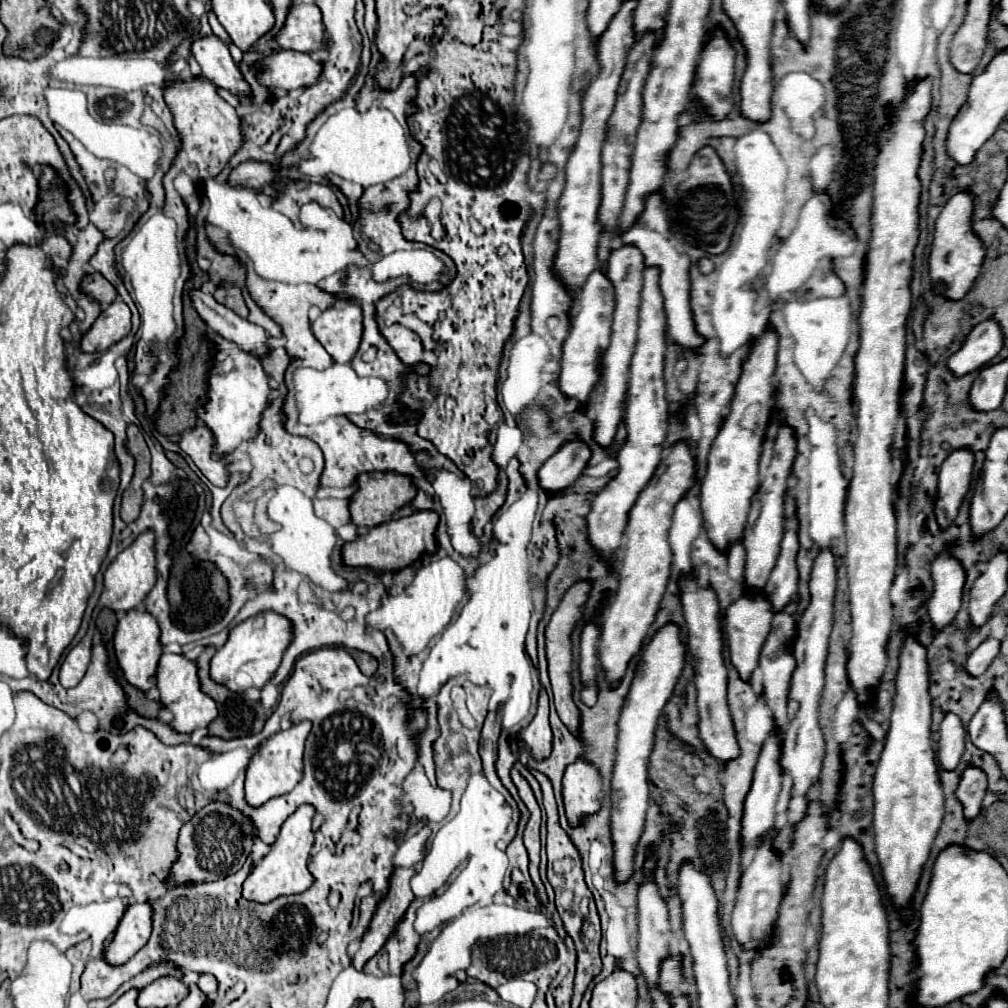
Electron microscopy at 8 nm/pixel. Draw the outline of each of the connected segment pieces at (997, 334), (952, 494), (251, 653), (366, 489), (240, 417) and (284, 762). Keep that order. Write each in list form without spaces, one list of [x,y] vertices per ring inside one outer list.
[[[997,319],[979,323],[967,337],[965,345],[947,361],[955,375],[965,375],[989,363],[1003,347],[1003,329]]]
[[[959,447],[943,461],[939,473],[939,497],[935,503],[937,523],[947,527],[955,521],[959,507],[969,491],[975,453],[969,447]]]
[[[275,611],[259,613],[231,629],[227,643],[221,649],[217,649],[215,657],[211,659],[211,677],[217,683],[223,683],[225,687],[229,687],[231,691],[243,693],[247,687],[239,683],[239,677],[247,675],[251,679],[251,685],[259,689],[277,671],[283,659],[283,653],[287,651],[291,641],[293,641],[293,623],[285,615]]]
[[[363,473],[359,475],[357,483],[359,483],[359,489],[351,497],[351,519],[359,527],[375,527],[385,521],[391,521],[393,515],[401,507],[409,505],[417,495],[413,477],[403,473]]]
[[[209,333],[209,339],[217,343],[217,357],[213,361],[211,383],[209,383],[209,403],[199,409],[199,419],[209,425],[215,433],[215,455],[225,457],[241,441],[249,441],[259,433],[259,421],[263,411],[269,407],[269,375],[265,373],[261,361],[245,351],[239,351],[235,343],[221,339],[215,333]]]
[[[301,721],[291,729],[279,731],[261,743],[259,751],[253,755],[253,759],[247,765],[245,799],[249,805],[257,807],[265,803],[269,797],[285,795],[303,779],[303,751],[305,751],[305,741],[311,733],[311,725],[313,725],[311,721]]]

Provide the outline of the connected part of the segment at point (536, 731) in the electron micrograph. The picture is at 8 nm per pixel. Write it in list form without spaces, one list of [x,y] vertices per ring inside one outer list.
[[[541,691],[537,715],[527,729],[521,731],[525,741],[525,751],[535,759],[545,759],[551,753],[551,727],[549,727],[549,699],[547,693]]]

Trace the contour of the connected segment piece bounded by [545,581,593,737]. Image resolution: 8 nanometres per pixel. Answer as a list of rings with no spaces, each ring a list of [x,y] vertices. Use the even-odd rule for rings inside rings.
[[[579,581],[573,587],[567,589],[567,593],[563,595],[557,611],[553,613],[547,629],[545,629],[545,637],[547,637],[547,661],[549,661],[549,677],[551,677],[551,685],[553,685],[553,699],[555,699],[555,707],[557,713],[561,717],[561,721],[565,723],[565,727],[571,731],[573,737],[581,735],[581,711],[573,701],[573,683],[571,683],[571,633],[575,629],[575,625],[581,621],[583,617],[583,607],[589,599],[593,583],[591,581]]]

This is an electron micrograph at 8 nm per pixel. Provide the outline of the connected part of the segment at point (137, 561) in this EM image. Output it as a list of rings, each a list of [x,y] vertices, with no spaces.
[[[153,529],[143,531],[127,549],[123,549],[115,561],[107,567],[105,571],[105,581],[103,581],[103,593],[99,597],[99,603],[103,607],[111,607],[115,611],[129,611],[137,605],[143,603],[151,587],[155,585],[157,579],[157,559],[155,559],[155,533]]]

